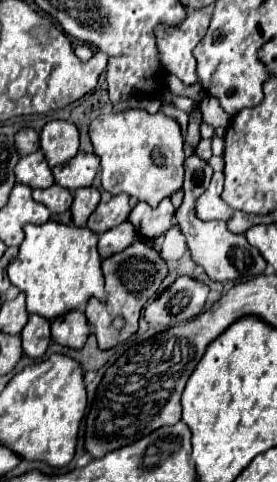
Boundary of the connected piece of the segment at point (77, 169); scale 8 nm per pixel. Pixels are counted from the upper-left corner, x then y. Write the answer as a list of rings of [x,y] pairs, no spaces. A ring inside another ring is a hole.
[[[78,152],[74,158],[70,158],[68,162],[54,166],[54,182],[68,188],[68,190],[76,190],[76,188],[84,188],[90,186],[96,170],[100,166],[100,158],[96,158],[94,152]]]

